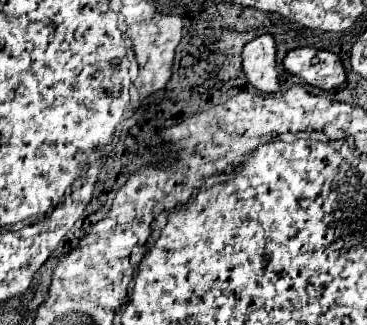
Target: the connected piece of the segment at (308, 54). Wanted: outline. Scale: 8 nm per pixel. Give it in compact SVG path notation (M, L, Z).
M297 48L285 56L283 64L289 74L301 76L307 84L321 90L339 88L339 84L347 80L341 58L327 50Z

